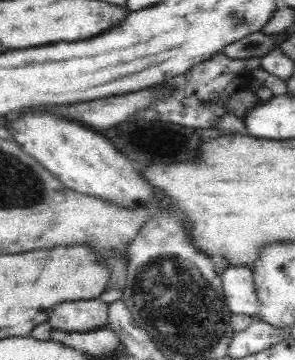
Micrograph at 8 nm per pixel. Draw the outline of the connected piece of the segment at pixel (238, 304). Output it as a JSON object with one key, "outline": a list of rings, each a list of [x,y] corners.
{"outline":[[[227,268],[220,276],[225,302],[232,314],[255,317],[258,308],[252,268]]]}

